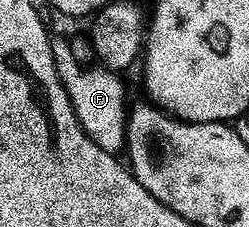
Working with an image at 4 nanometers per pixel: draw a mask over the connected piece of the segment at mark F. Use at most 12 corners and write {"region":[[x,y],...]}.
{"region":[[55,39],[58,76],[80,126],[105,152],[126,147],[123,77],[81,68]]}

